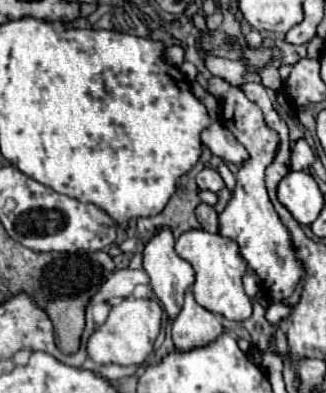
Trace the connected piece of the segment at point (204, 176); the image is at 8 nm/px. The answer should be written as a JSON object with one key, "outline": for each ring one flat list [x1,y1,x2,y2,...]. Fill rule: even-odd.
{"outline":[[205,167,205,169,197,175,197,187,199,187,201,191,203,191,203,189,209,189,209,191,219,193,219,191,225,187,225,183,223,183,221,175,219,175,215,169]]}

